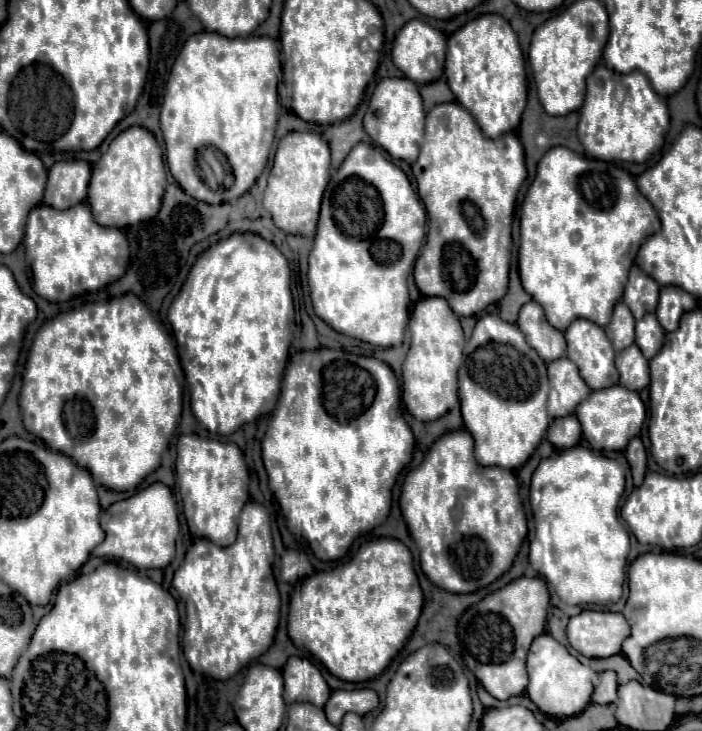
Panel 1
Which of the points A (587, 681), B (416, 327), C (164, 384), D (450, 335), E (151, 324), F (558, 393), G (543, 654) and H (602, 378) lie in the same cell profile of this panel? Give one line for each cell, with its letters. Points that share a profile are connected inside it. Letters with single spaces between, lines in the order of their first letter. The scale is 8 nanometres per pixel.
A G
B D
C E
F
H

